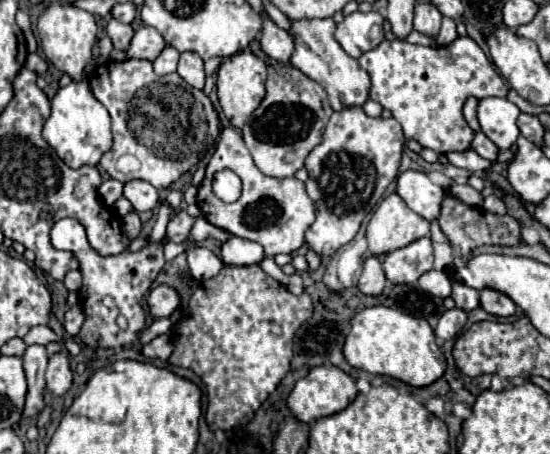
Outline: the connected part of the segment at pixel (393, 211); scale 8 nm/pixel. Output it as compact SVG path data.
M389 194L367 224L369 252L379 256L429 236L431 224L415 214L399 194Z

